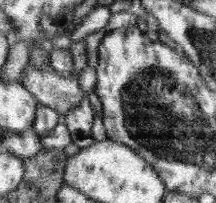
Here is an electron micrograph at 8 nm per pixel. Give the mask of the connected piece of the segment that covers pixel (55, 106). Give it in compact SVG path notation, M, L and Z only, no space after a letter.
M27 65L18 82L23 83L36 96L39 104L62 115L77 108L87 98L87 93L79 86L77 76L60 76L50 67L37 69Z

